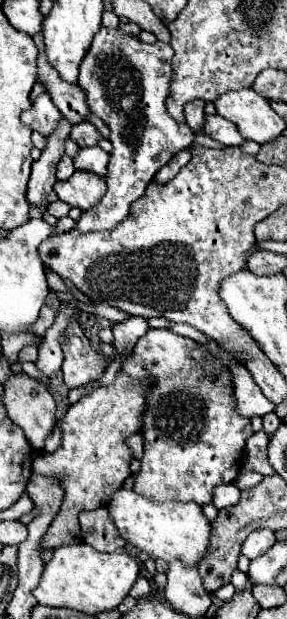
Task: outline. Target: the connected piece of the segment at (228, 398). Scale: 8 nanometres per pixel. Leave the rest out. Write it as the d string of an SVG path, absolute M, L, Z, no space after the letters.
M149 328L147 334L141 336L133 346L129 358L125 358L125 362L121 364L121 372L133 380L145 380L145 378L155 380L147 392L143 424L141 424L141 436L145 446L141 458L141 470L133 478L133 490L155 502L177 500L177 502L197 502L201 506L209 504L213 500L215 486L229 484L235 480L241 466L239 462L243 456L245 440L253 434L251 420L247 416L237 414L237 402L229 370L221 372L213 368L211 362L205 362L203 366L199 362L193 362L189 354L195 348L197 342L191 338L183 338L165 328L161 330Z

